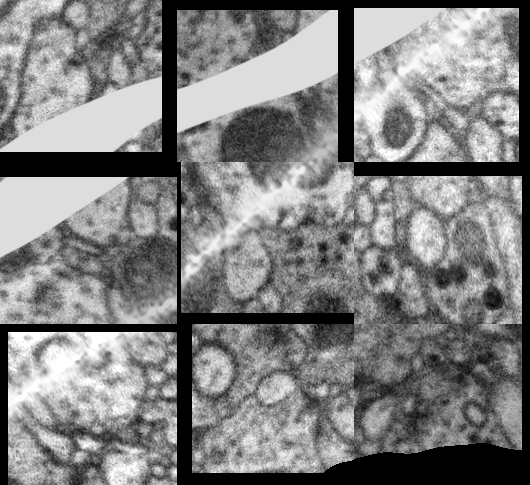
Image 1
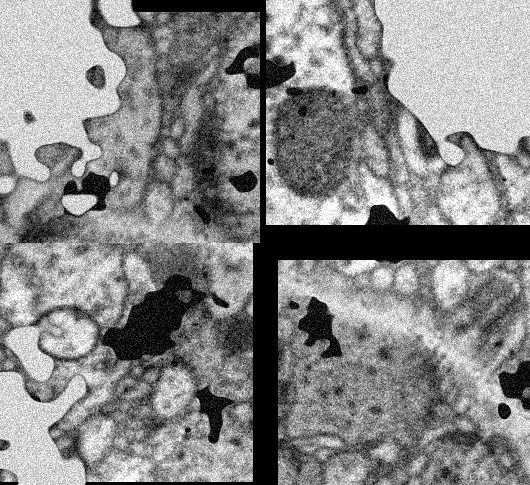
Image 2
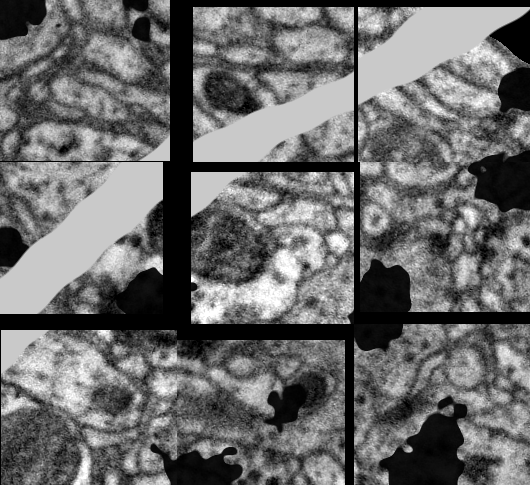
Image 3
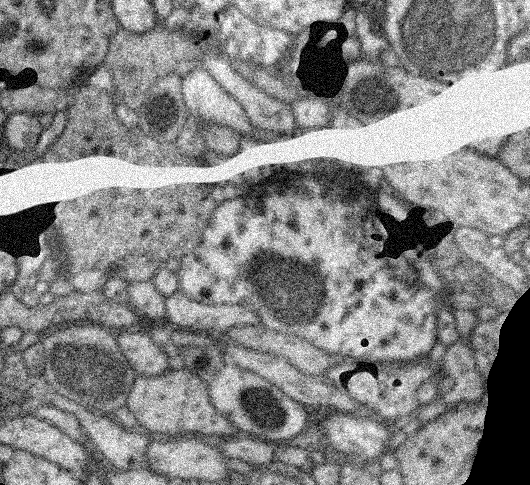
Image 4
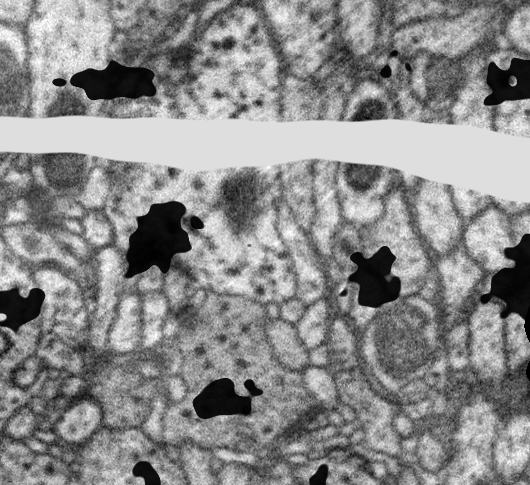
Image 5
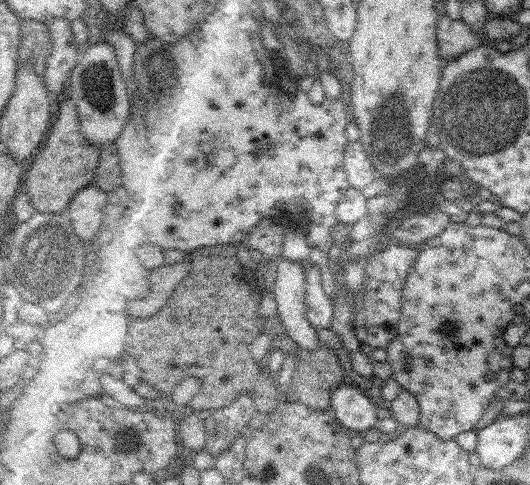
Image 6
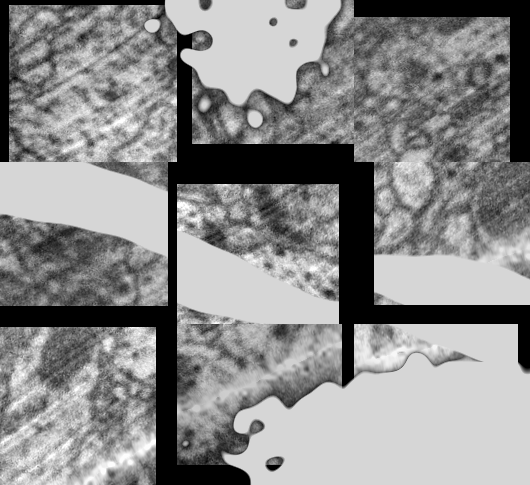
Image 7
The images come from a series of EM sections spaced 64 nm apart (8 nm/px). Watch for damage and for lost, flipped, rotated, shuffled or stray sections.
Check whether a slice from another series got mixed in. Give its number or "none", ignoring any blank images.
none

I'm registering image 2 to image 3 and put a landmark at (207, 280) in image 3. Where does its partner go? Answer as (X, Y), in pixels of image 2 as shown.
(275, 148)

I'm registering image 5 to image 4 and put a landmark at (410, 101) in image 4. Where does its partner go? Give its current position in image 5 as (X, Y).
(58, 93)

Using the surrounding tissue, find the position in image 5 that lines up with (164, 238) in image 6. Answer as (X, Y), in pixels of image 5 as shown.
(278, 291)

